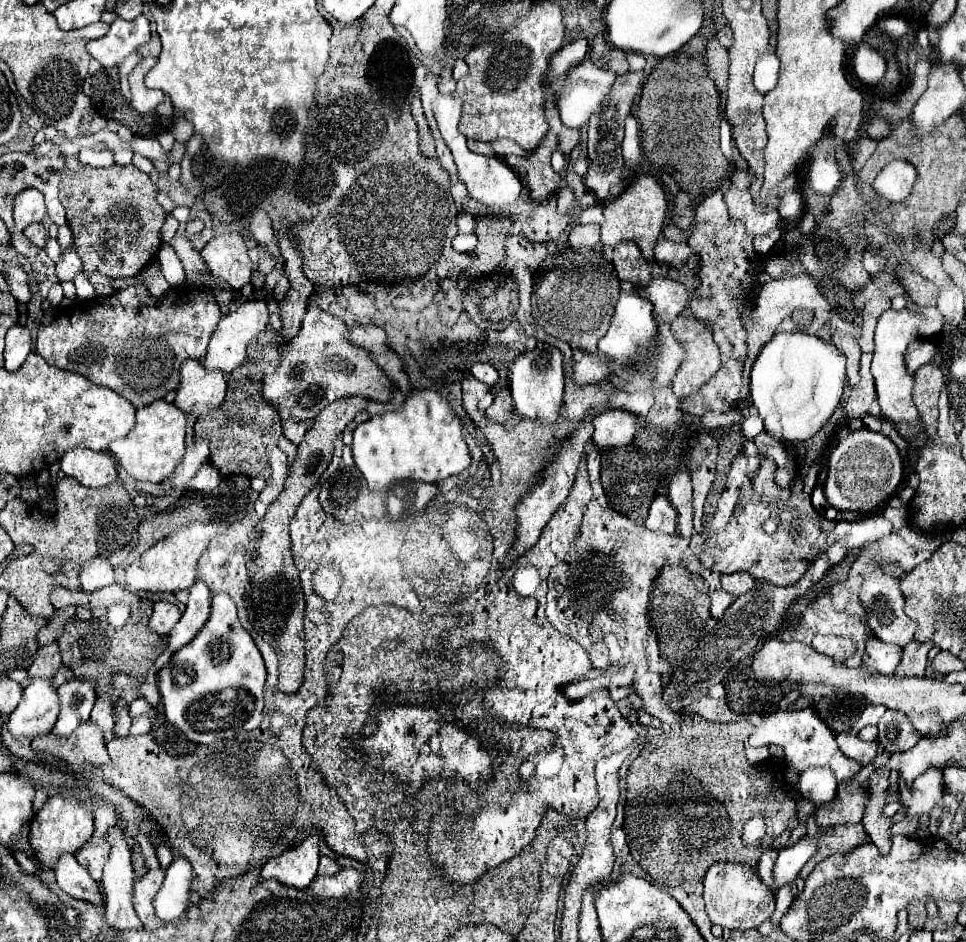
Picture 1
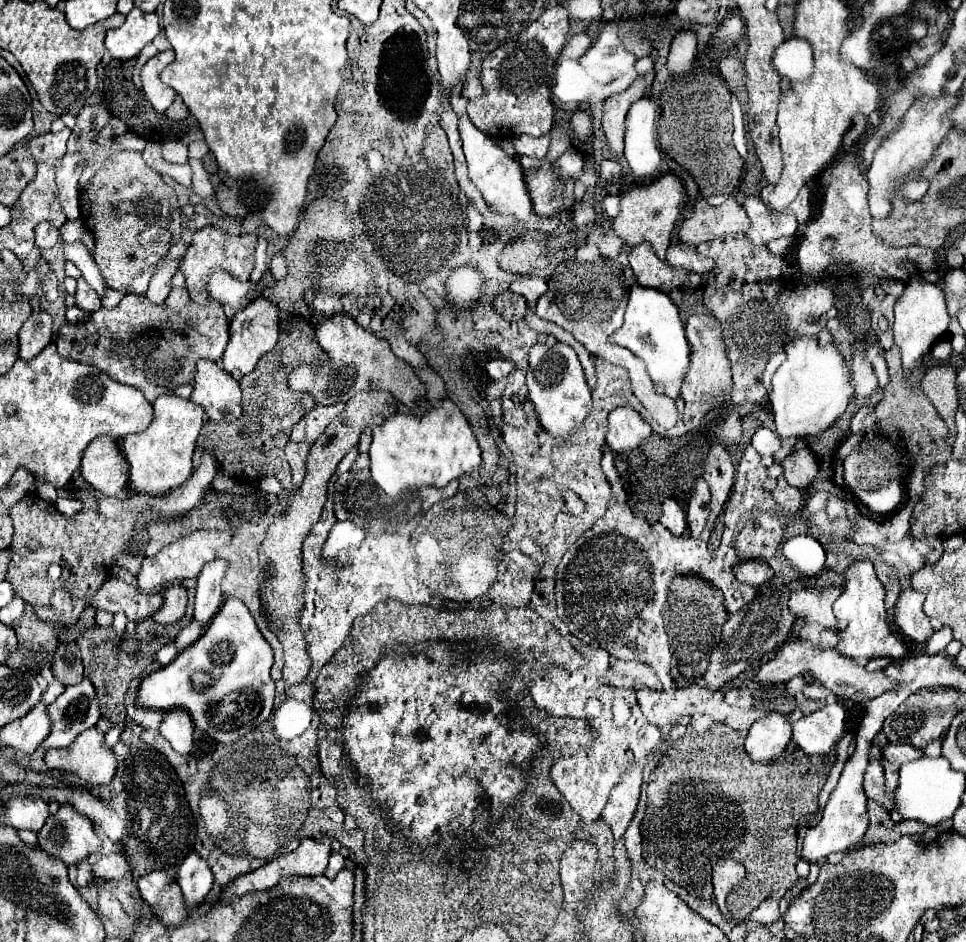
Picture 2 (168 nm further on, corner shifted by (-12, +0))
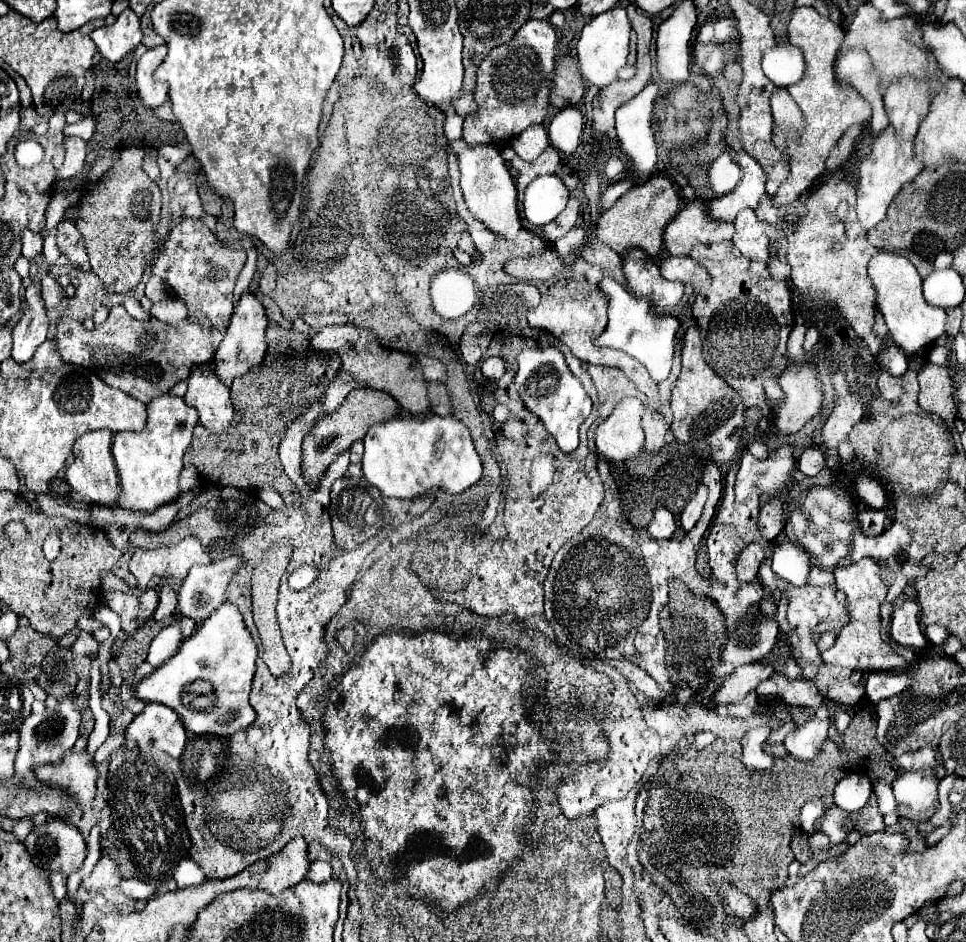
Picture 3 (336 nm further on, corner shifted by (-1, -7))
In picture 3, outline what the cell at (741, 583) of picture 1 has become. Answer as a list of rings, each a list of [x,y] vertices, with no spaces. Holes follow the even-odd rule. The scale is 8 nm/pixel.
[[[751,543],[747,545],[741,555],[737,557],[737,565],[735,565],[735,575],[741,583],[753,583],[757,579],[757,571],[759,571],[759,565],[763,561],[763,549],[761,545],[757,543]]]

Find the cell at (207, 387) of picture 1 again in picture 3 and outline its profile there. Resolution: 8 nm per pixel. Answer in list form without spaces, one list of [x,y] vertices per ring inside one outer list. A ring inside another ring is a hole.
[[[207,365],[193,367],[183,399],[189,407],[197,409],[199,423],[213,433],[225,431],[233,419],[229,387]]]

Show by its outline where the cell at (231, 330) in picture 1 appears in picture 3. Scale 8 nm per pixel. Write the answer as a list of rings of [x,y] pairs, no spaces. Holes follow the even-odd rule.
[[[243,293],[239,305],[235,307],[233,315],[231,315],[231,323],[227,327],[227,333],[215,353],[215,375],[225,383],[231,385],[231,381],[239,375],[243,375],[245,371],[249,371],[251,367],[259,365],[265,357],[267,351],[267,315],[263,305],[251,295],[251,293]]]

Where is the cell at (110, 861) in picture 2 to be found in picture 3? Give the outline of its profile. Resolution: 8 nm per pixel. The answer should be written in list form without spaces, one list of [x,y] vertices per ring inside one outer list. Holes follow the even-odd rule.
[[[101,857],[99,863],[95,865],[93,873],[89,877],[83,879],[83,887],[85,889],[105,889],[105,887],[117,887],[121,883],[121,875],[119,875],[119,867],[113,859],[109,857]]]

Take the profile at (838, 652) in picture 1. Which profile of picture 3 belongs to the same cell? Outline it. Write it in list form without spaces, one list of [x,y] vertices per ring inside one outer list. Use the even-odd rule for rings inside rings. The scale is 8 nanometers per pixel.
[[[861,559],[857,563],[851,563],[847,567],[837,567],[835,571],[837,589],[845,593],[847,597],[847,611],[851,615],[851,621],[841,629],[841,633],[835,639],[835,645],[821,653],[825,663],[841,665],[847,669],[857,671],[891,671],[891,669],[907,669],[907,661],[897,655],[891,645],[887,645],[879,635],[879,607],[885,601],[887,587],[881,579],[881,567],[875,559]]]

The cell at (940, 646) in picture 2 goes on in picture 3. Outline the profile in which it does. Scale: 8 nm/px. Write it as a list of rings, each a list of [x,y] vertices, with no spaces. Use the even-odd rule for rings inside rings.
[[[929,625],[929,627],[925,629],[925,635],[927,635],[929,643],[931,643],[931,645],[935,645],[935,647],[939,647],[939,645],[949,637],[947,629],[945,629],[945,627],[941,627],[941,625]]]

